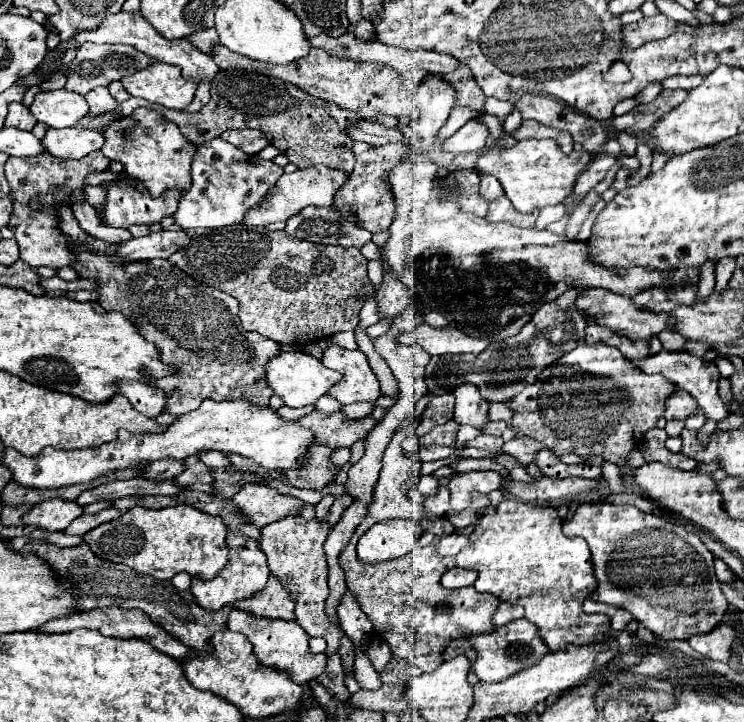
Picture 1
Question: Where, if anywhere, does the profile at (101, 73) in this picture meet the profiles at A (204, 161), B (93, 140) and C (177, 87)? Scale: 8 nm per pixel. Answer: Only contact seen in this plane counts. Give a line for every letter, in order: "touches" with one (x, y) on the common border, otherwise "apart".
A: apart
B: apart
C: touches (137, 70)

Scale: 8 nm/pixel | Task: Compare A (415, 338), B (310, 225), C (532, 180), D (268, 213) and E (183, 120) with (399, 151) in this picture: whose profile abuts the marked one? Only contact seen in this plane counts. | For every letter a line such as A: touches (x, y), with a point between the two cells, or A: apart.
A: apart
B: touches (364, 228)
C: apart
D: touches (341, 188)
E: touches (354, 163)

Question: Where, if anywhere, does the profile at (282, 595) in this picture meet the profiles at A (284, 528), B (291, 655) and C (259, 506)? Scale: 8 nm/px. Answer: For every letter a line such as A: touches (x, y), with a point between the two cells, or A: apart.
A: touches (288, 590)
B: touches (267, 619)
C: apart

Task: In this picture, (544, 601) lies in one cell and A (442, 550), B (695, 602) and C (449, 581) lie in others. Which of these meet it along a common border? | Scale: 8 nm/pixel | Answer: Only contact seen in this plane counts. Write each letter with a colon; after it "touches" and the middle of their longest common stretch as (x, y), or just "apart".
A: touches (465, 546)
B: touches (590, 555)
C: touches (477, 574)

